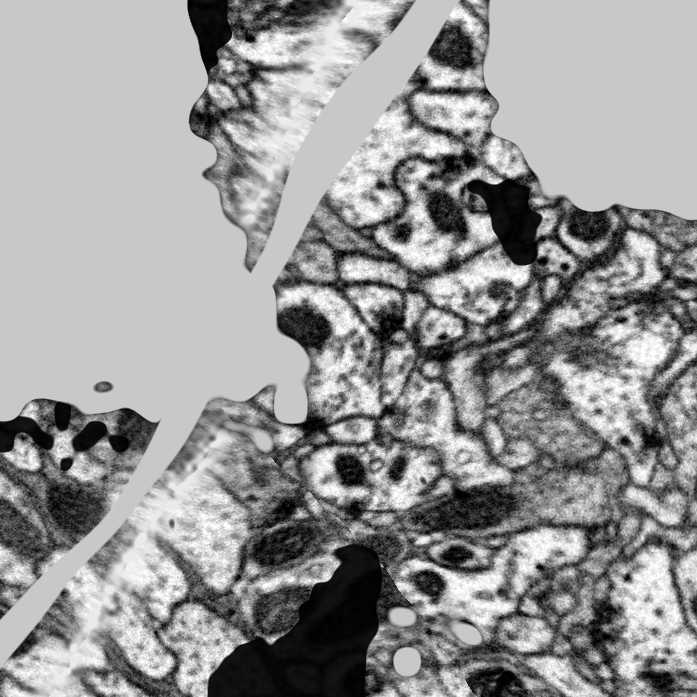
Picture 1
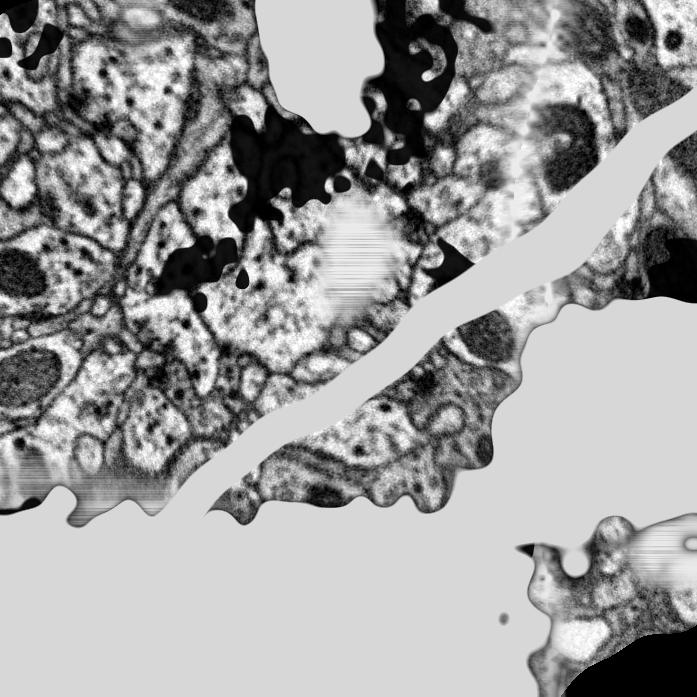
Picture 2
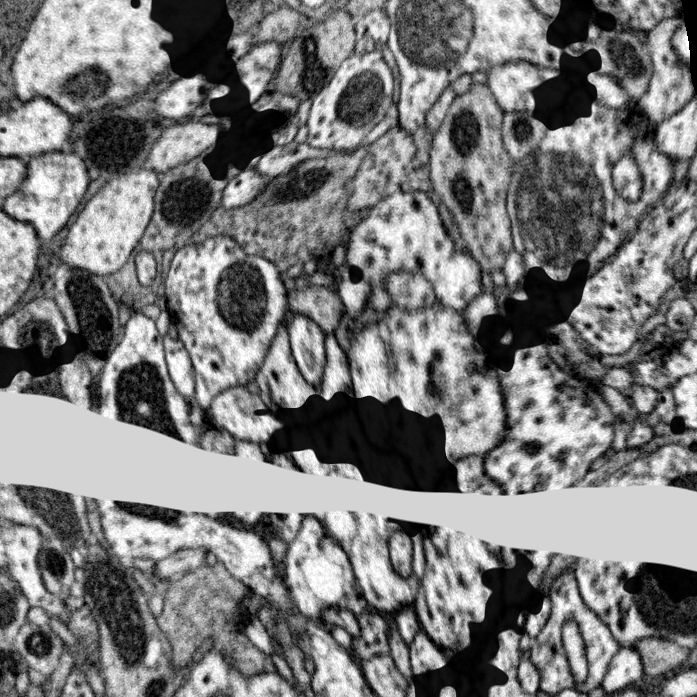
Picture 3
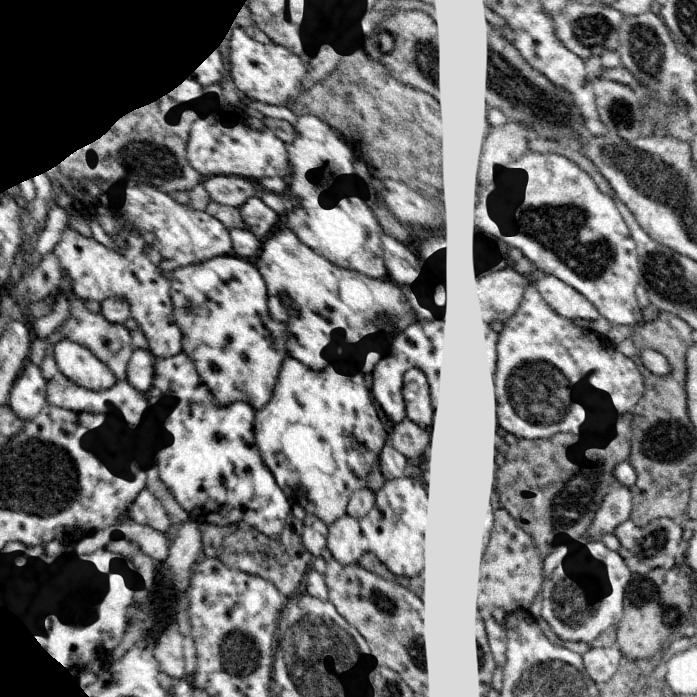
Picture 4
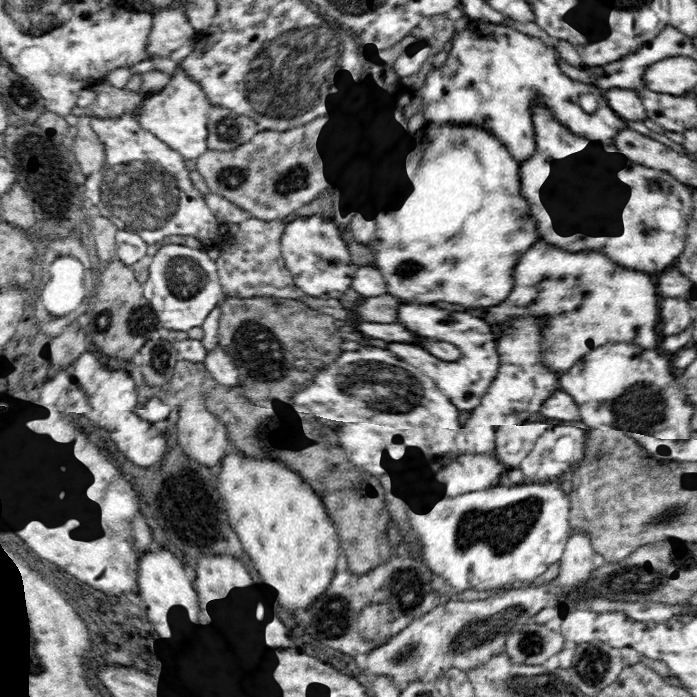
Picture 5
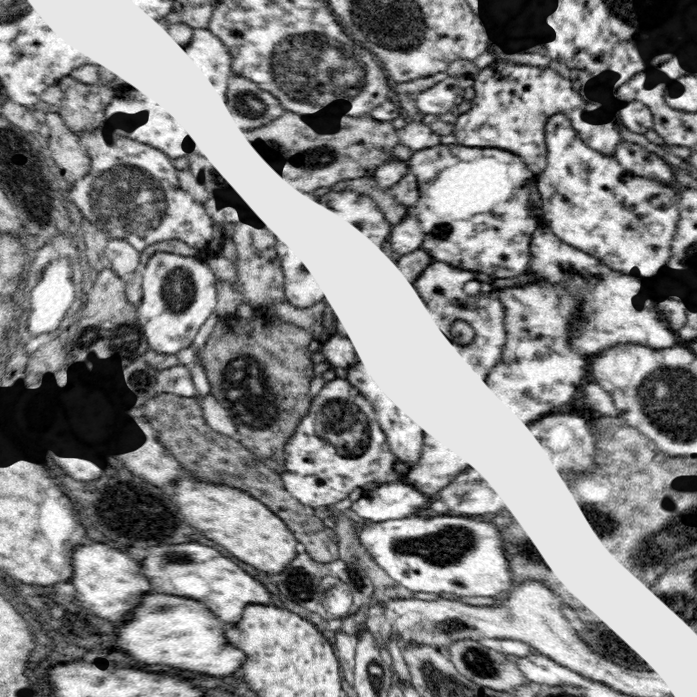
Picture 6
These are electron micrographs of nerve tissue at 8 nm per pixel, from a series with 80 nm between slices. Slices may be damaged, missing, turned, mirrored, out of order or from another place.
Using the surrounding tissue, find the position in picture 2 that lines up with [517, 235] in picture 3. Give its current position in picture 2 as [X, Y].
[254, 496]

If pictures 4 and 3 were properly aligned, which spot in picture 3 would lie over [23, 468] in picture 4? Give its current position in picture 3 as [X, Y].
[671, 609]

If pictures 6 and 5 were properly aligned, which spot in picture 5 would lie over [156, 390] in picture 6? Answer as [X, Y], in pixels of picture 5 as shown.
[174, 360]

